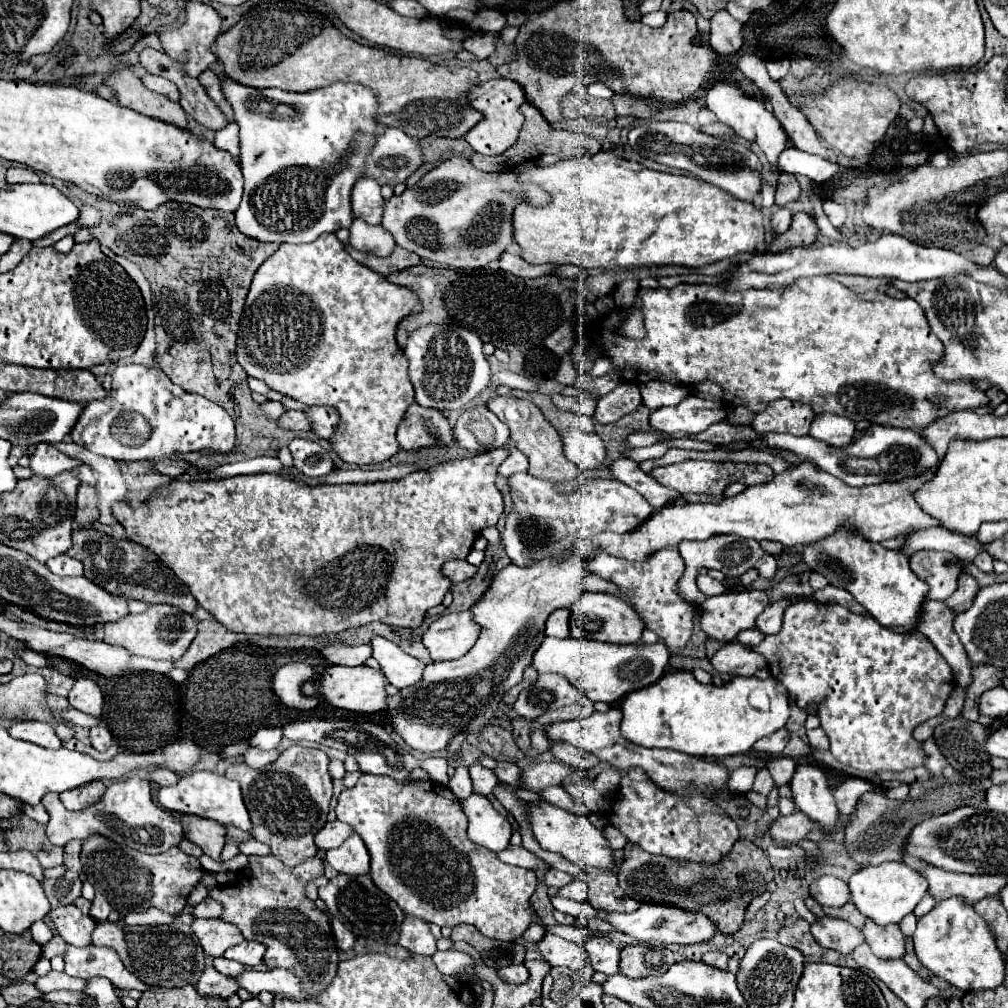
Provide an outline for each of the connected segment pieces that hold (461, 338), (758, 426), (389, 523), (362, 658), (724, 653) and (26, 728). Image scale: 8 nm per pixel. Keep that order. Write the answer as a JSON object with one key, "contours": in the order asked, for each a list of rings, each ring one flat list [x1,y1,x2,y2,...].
{"contours":[[[425,325,409,333,405,357,409,361,409,381,415,389,415,401,439,411,463,409,489,383,489,363,483,355,481,339,459,325]],[[777,399,767,405,763,413,754,417,752,427,760,434,762,430,791,435,809,435,809,425,815,413,809,405,789,399]],[[503,447,499,449,493,449,493,451,485,451,485,453,479,453,475,457,469,457,469,459,455,459,455,461,447,461,431,471,421,471,421,473,413,473,405,479,399,479,399,481,385,481,385,483,371,483,371,485,317,485,317,487,309,487,309,485,301,485,289,477,283,477,283,475,273,475,273,473,259,473,259,475,237,475,237,477,227,477,227,479,217,479,217,481,193,481,193,483,173,483,173,485,167,485,163,487,163,491,159,495,153,497,151,503,143,503,141,507,137,509,131,509,129,505,125,503,117,503,113,505,113,515,115,519,125,527,127,531,127,539,135,541,135,543,141,543,145,547,149,547,169,569,173,569,173,573,189,587,191,595,197,599,197,603,207,609,221,625,225,625,229,631,239,631,239,633,257,633,257,635,291,635,291,633,297,633,297,635,331,635,331,633,341,633,345,629,351,629,351,627,361,627,365,623,373,623,373,621,381,621,381,623,387,623,387,625,395,625,395,627,409,627,409,629,417,629,421,627,423,619,425,619,425,613,431,609,431,607,437,607,441,605,445,593,453,587,453,581,449,581,443,573,441,573,441,567,447,563,447,561,453,561,453,559,465,559,473,547,473,541,477,539,477,535,499,521,501,513,503,513,503,499,501,499,501,493,499,489,495,487,495,475,497,475,497,467,501,465,501,461,507,457,507,451]],[[329,645,329,649,321,651,323,657,327,661,331,661,333,665,347,665,347,667,357,667,363,665,369,657,371,657,371,649,369,645]],[[737,641,721,645,721,649,711,657,711,665,715,671,729,675,755,675,757,671,767,669,763,657,757,657,753,649]],[[17,721,9,727,9,735,15,739,31,741,31,743,45,747,45,749,61,747,61,741,55,735,55,729,43,721]]]}

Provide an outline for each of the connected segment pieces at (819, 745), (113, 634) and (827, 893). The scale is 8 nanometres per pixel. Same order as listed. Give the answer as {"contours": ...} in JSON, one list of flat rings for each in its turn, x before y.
{"contours":[[[821,727,807,731,807,739,809,739,809,743,811,743,815,749,827,749,827,747,829,747,829,741,827,741,825,731,823,731]],[[151,605,141,615,125,615,123,619,105,625,105,643,121,645,129,649,133,655,149,659,177,661,189,649,195,635,197,635,197,621,189,613,173,605]],[[823,875,811,885,811,897,823,907,841,907,849,903,849,885,833,875]]]}

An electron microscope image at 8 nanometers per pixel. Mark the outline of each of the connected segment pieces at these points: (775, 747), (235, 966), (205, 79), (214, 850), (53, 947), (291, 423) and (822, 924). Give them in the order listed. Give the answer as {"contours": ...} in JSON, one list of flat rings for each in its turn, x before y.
{"contours":[[[783,727,779,731,775,731,773,735,763,737,761,741,757,741,753,745,753,749,755,751,763,751,763,753,771,753,771,755,779,755,785,749,787,743,789,743,789,731]],[[215,957,215,959,213,959,213,967,215,967,219,973,227,975,227,977,231,977,231,975,237,975,237,973,241,973,241,971,245,969,241,963,229,961,229,959,225,959,225,957]],[[207,69,205,73,201,73,201,77,197,77,199,81,201,81,201,85,205,87,205,91,207,91,207,95,217,103,217,107,225,113,225,117,229,119,229,121,233,121,233,111,231,111,231,105,225,101,225,97,223,97,223,93,221,93,221,81,219,81,219,77,211,71,211,69]],[[173,813,183,823,185,837,199,845,205,855,215,861,221,861,221,851,225,847,225,827,197,815,179,815]],[[55,935,47,945,43,945,43,957,45,959,51,959,55,955,63,955,65,953,65,947,67,947,67,943,59,935]],[[287,411,283,417,279,417,279,425,295,431,311,431,311,421,305,411]],[[835,917,817,919,811,925,811,933,821,947,833,949,833,951,839,951,845,955,851,955,853,949,865,941,861,937,861,931,855,925,851,925,843,919,835,919]]]}

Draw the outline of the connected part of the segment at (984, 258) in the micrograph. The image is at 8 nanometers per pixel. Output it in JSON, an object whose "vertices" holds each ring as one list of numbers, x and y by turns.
{"vertices":[[979,245,979,247,973,249,973,261,979,263,979,265,993,263,995,255,997,255,997,251,993,247,989,247,989,245]]}

